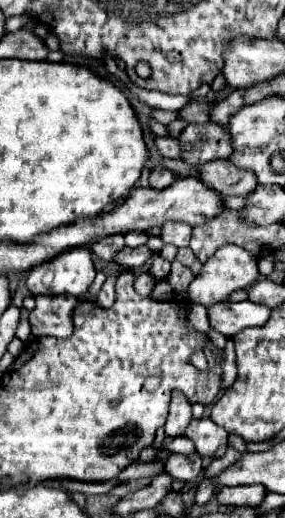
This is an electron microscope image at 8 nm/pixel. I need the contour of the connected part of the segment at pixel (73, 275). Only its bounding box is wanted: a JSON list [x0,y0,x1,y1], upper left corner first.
[27,247,95,297]

